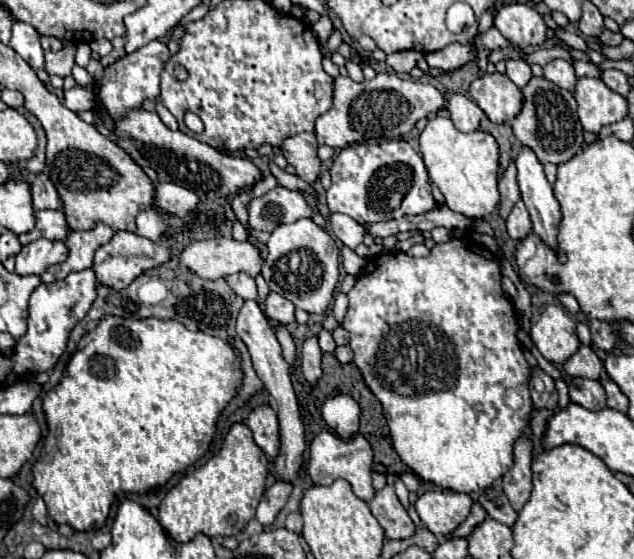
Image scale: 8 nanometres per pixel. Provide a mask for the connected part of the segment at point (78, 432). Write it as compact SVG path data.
M104 316L96 328L88 334L84 334L78 342L76 352L72 354L68 366L66 366L66 374L60 380L60 384L50 390L44 396L42 402L42 410L46 416L46 424L48 424L48 436L44 440L44 450L42 450L42 458L36 460L36 464L32 466L32 486L36 488L36 492L44 498L46 506L48 506L48 514L56 524L68 524L74 530L92 530L92 528L100 528L106 522L110 504L114 500L114 496L118 492L134 492L134 494L142 494L146 490L164 486L168 482L168 478L176 472L186 470L188 466L192 466L210 446L214 430L216 430L216 420L218 414L222 412L222 408L230 402L230 398L238 392L238 386L242 382L242 372L240 372L240 358L238 352L222 338L216 336L208 336L198 332L188 330L184 324L176 322L176 320L160 320L160 318L146 318L146 320L132 320L132 318L118 318L118 316Z

